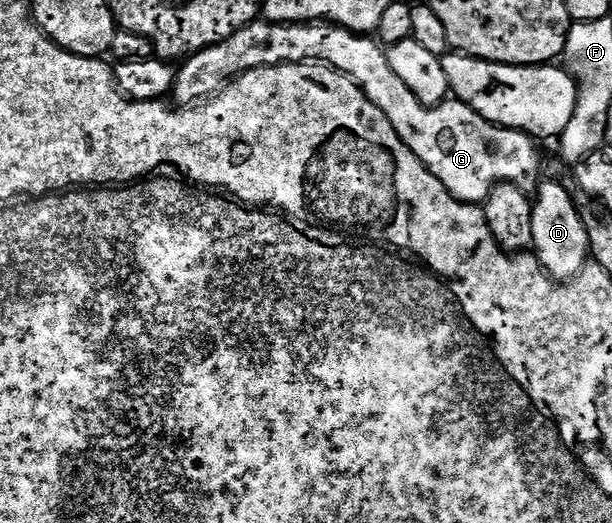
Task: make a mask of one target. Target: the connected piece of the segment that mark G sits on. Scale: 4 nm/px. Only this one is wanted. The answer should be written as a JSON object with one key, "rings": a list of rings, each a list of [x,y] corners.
{"rings":[[[258,20],[247,24],[239,28],[239,32],[235,32],[227,40],[198,50],[196,54],[188,55],[180,63],[181,70],[179,66],[176,71],[171,98],[174,98],[172,101],[178,107],[195,106],[212,98],[233,79],[247,73],[248,70],[258,70],[264,66],[286,66],[289,62],[328,64],[340,74],[346,74],[367,96],[367,100],[371,100],[371,104],[379,107],[383,116],[391,120],[391,128],[395,128],[399,140],[403,140],[403,144],[411,148],[413,155],[441,181],[443,188],[447,188],[447,192],[451,192],[451,196],[461,202],[484,203],[490,190],[498,186],[500,182],[514,182],[518,188],[529,192],[542,181],[538,143],[528,134],[524,134],[521,130],[508,130],[506,126],[496,126],[493,122],[483,120],[483,116],[476,114],[466,102],[446,100],[440,102],[438,106],[424,106],[415,96],[415,92],[411,92],[411,88],[407,88],[407,84],[403,84],[399,76],[395,76],[395,71],[389,63],[388,53],[372,37],[355,34],[351,30],[344,30],[341,26],[268,20]]]}

